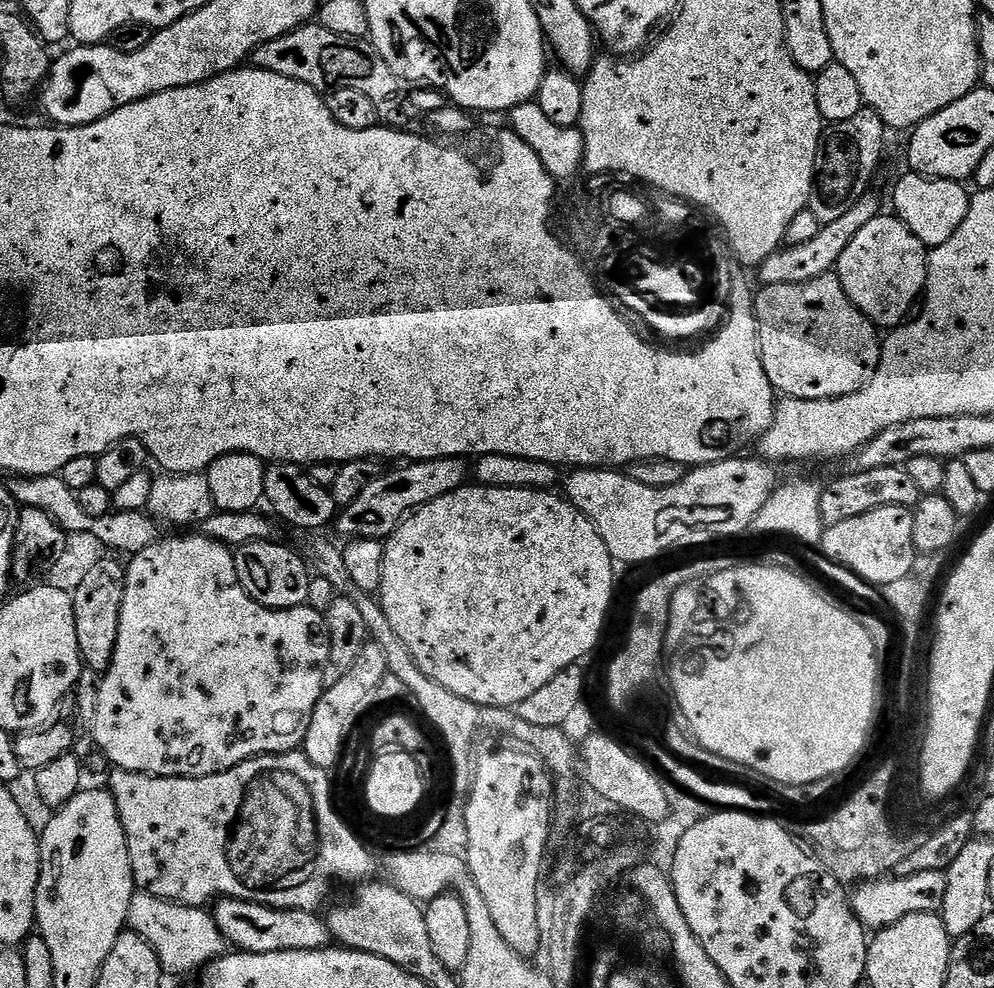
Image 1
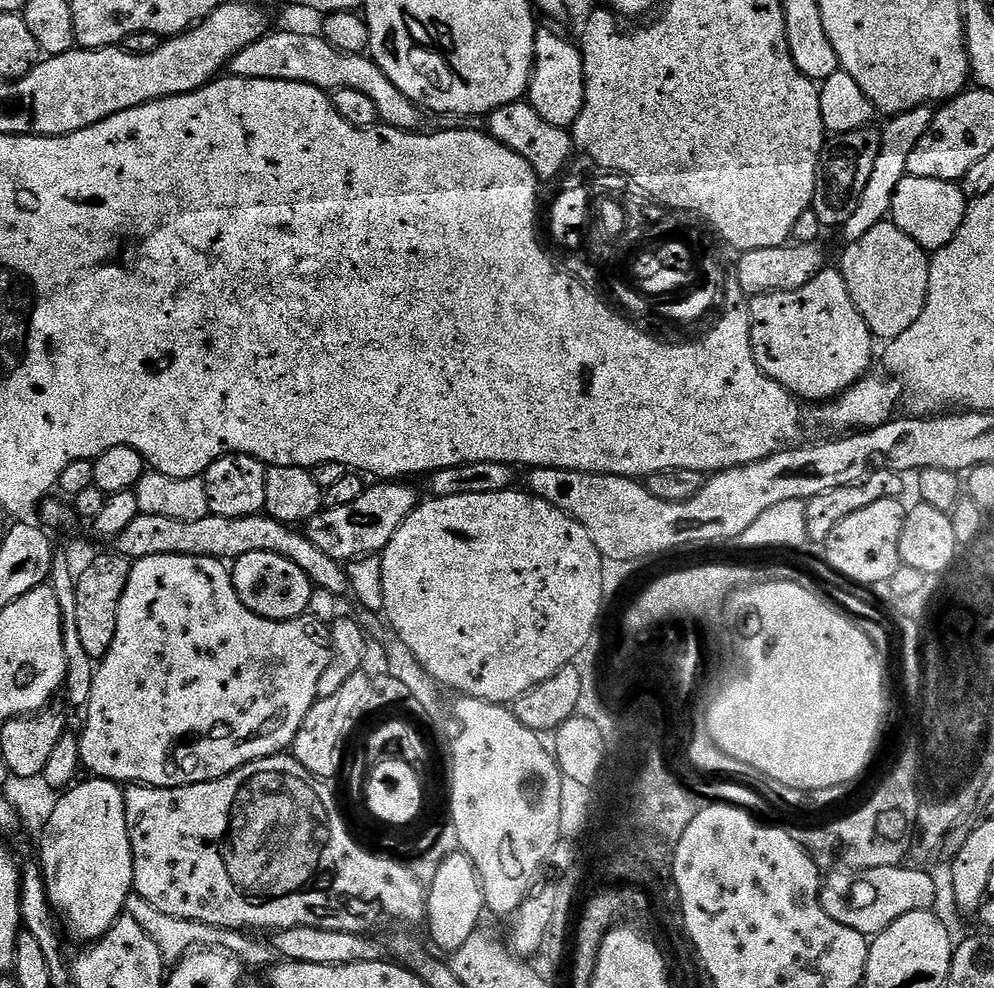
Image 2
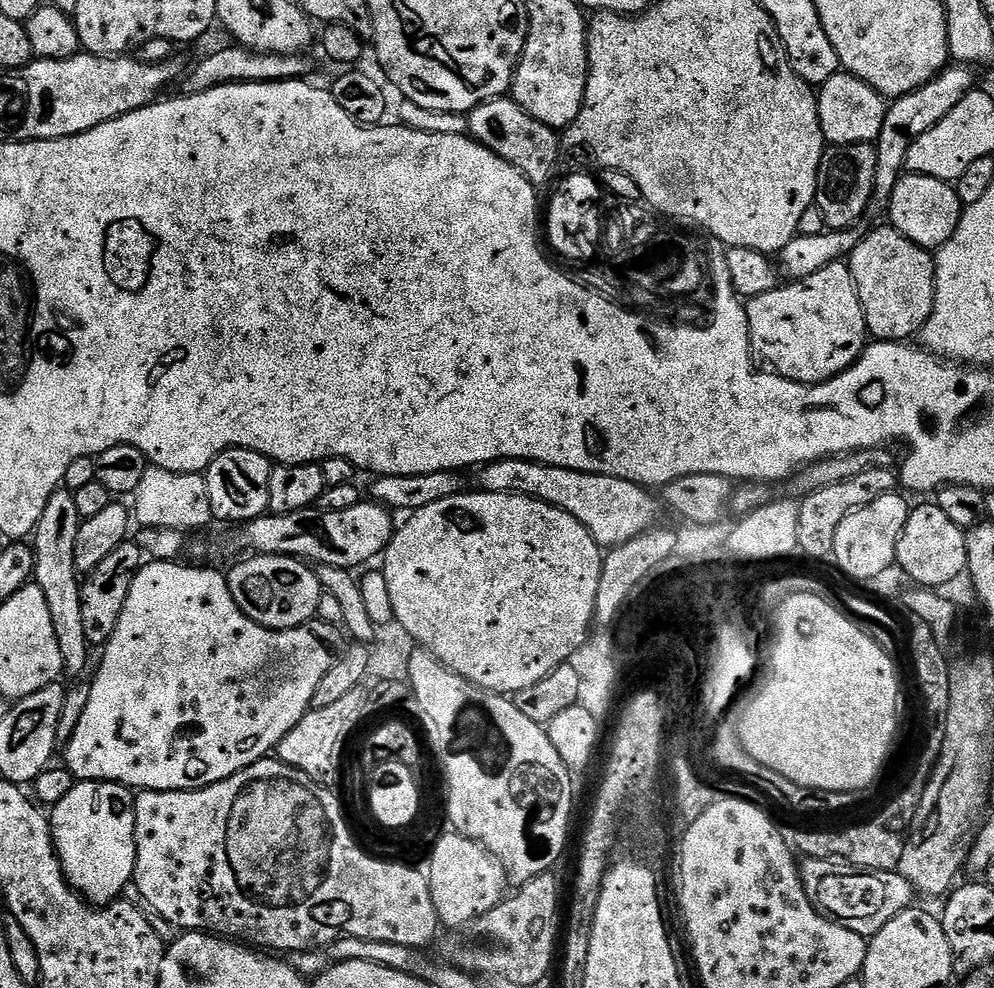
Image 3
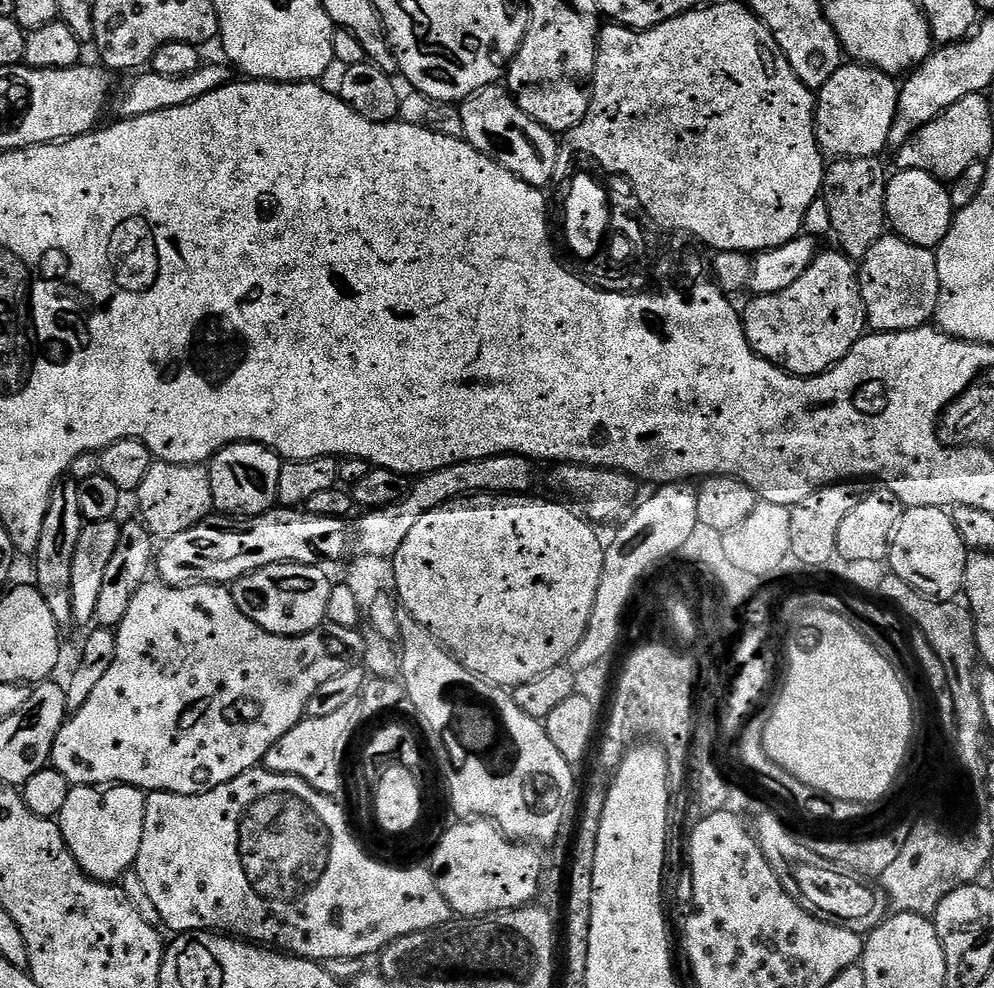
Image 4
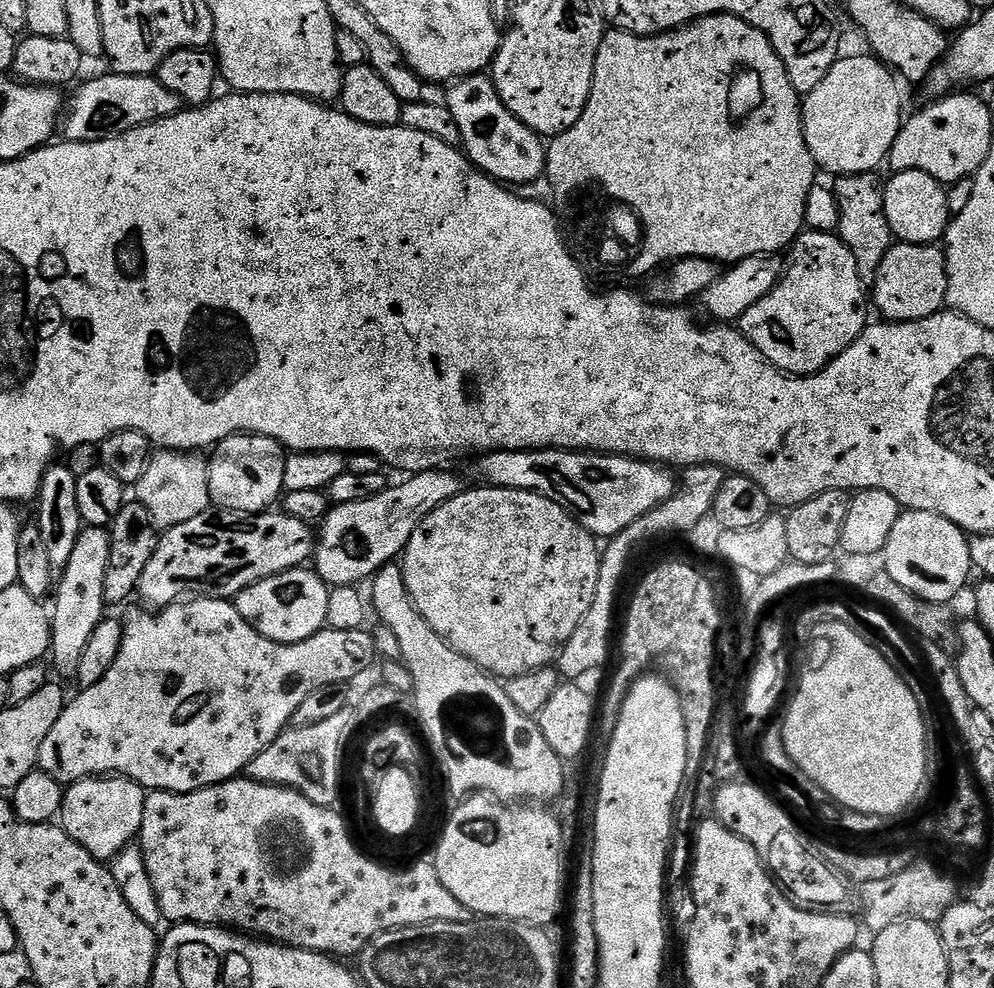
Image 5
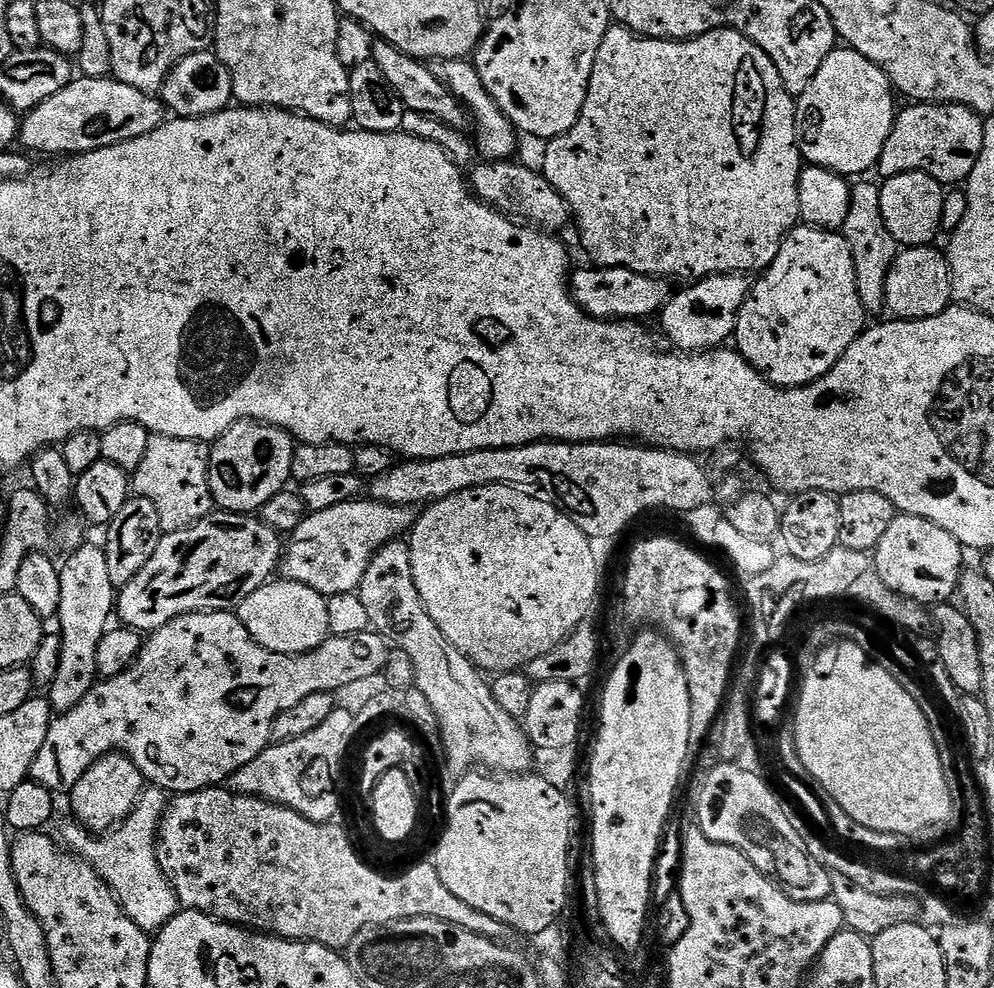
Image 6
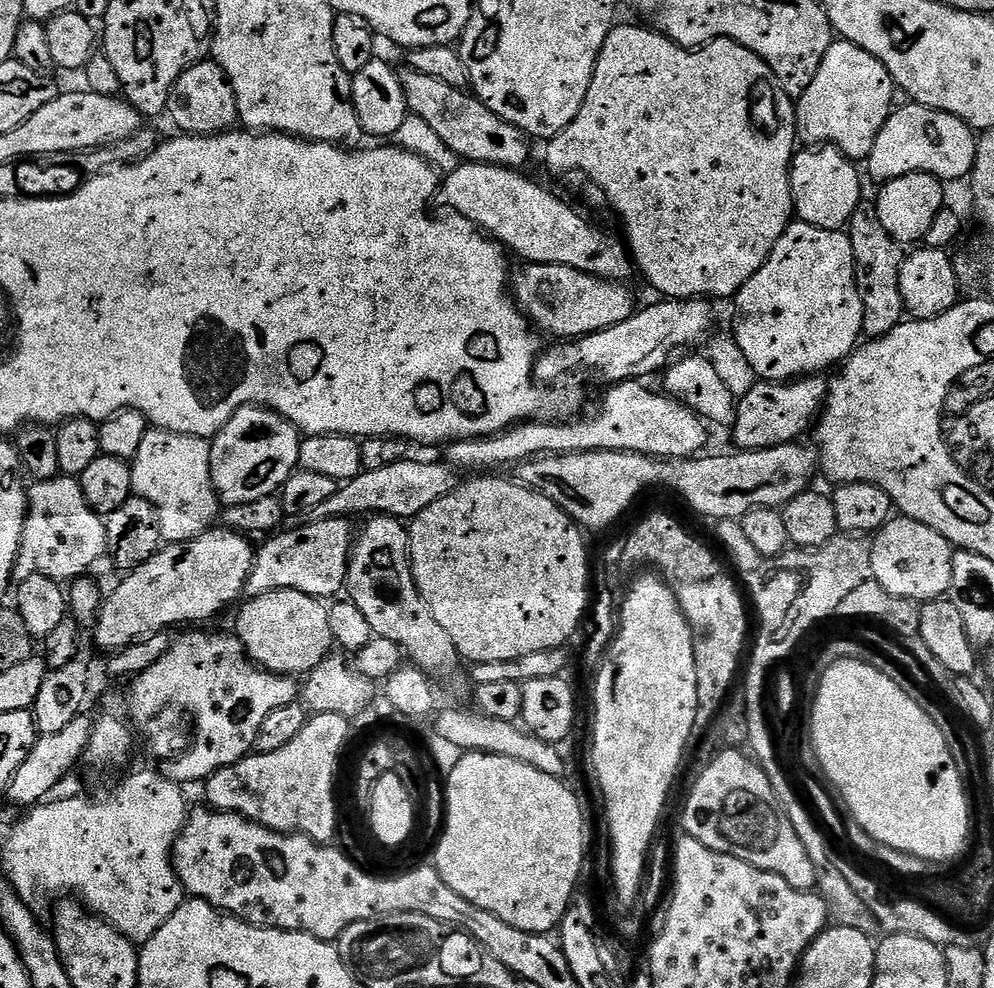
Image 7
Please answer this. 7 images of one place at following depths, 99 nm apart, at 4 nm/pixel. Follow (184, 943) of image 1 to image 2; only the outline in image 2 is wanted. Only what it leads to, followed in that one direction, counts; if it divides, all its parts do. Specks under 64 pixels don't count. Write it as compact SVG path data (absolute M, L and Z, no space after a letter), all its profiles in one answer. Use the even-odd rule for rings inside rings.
M133 891L127 896L125 904L125 913L130 915L144 930L150 935L152 941L162 953L165 963L176 964L184 958L189 952L199 948L223 948L225 951L231 952L239 957L245 967L251 968L273 968L285 961L284 955L271 941L256 942L247 936L243 931L237 929L212 927L209 924L196 923L193 920L173 918L168 914L164 914L160 910L156 910L154 906L150 906L150 902L146 902L141 895Z

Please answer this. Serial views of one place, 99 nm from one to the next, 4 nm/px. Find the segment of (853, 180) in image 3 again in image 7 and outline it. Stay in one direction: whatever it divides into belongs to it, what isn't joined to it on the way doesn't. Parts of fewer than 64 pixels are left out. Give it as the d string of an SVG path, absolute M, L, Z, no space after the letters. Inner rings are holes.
M862 202L857 206L846 231L854 246L856 284L860 287L864 307L864 336L888 336L906 316L900 289L900 271L906 255L905 249L896 243L893 236L886 234L886 226L882 226L882 218L878 216L876 205L872 202Z

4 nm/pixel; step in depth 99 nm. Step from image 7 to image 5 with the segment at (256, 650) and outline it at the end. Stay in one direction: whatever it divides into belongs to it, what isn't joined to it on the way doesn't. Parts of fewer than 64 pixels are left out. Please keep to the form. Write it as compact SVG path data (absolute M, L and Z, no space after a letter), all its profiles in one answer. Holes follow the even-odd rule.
M308 566L291 568L289 572L274 574L262 582L254 582L234 597L238 614L266 638L279 644L297 644L326 627L326 602L329 585Z

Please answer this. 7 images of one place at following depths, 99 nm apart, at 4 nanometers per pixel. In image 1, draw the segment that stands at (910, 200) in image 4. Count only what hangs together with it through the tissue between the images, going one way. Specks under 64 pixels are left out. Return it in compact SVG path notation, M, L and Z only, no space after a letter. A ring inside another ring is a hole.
M909 171L892 188L892 204L894 215L931 250L942 246L949 238L958 234L958 226L966 222L966 214L970 210L972 196L965 185L958 180L935 180L932 176L919 176L917 172Z

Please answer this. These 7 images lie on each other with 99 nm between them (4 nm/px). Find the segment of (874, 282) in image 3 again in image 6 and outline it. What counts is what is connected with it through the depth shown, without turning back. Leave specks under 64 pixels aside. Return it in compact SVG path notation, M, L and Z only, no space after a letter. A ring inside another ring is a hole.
M936 246L897 251L886 280L887 311L898 320L921 320L942 314L953 303L948 257Z

